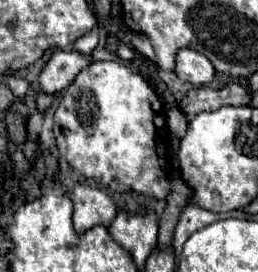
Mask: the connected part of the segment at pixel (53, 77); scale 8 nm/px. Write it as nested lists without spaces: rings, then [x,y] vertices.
[[[57,51],[39,75],[41,89],[45,93],[57,93],[67,89],[75,81],[75,77],[91,63],[91,55],[83,55],[79,51]]]

